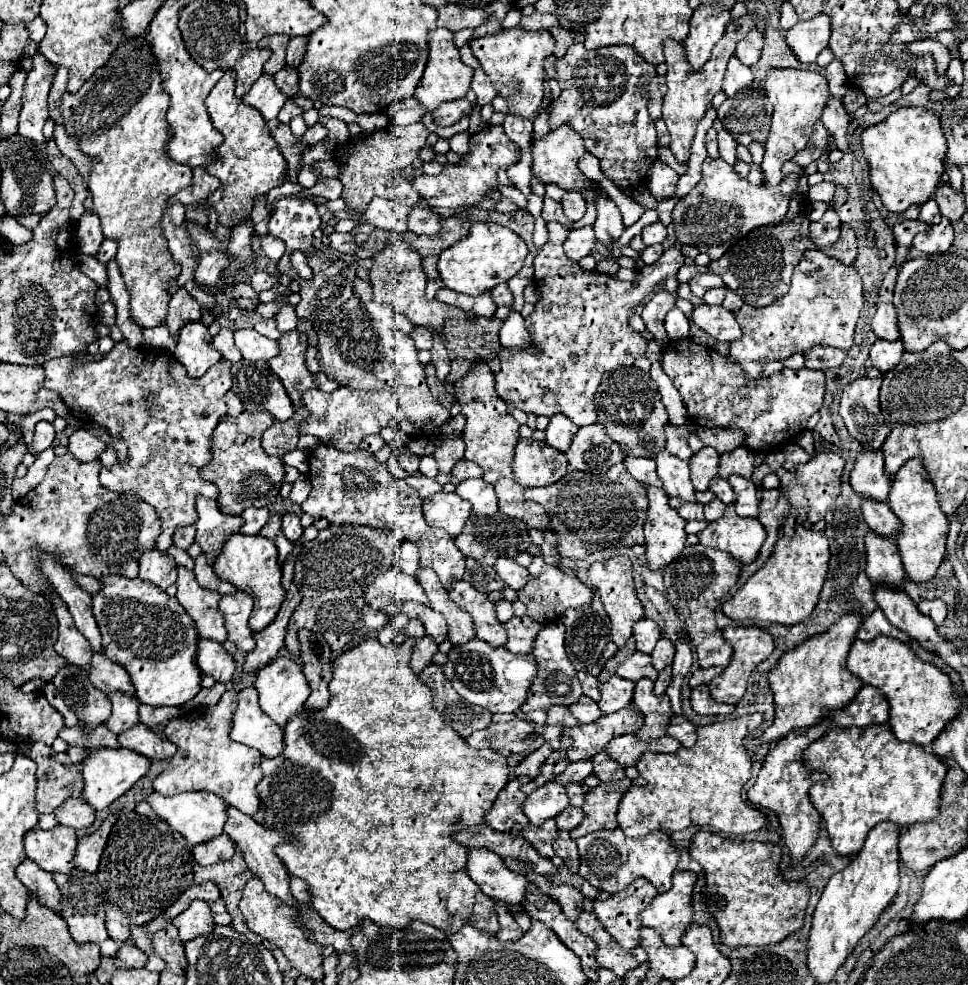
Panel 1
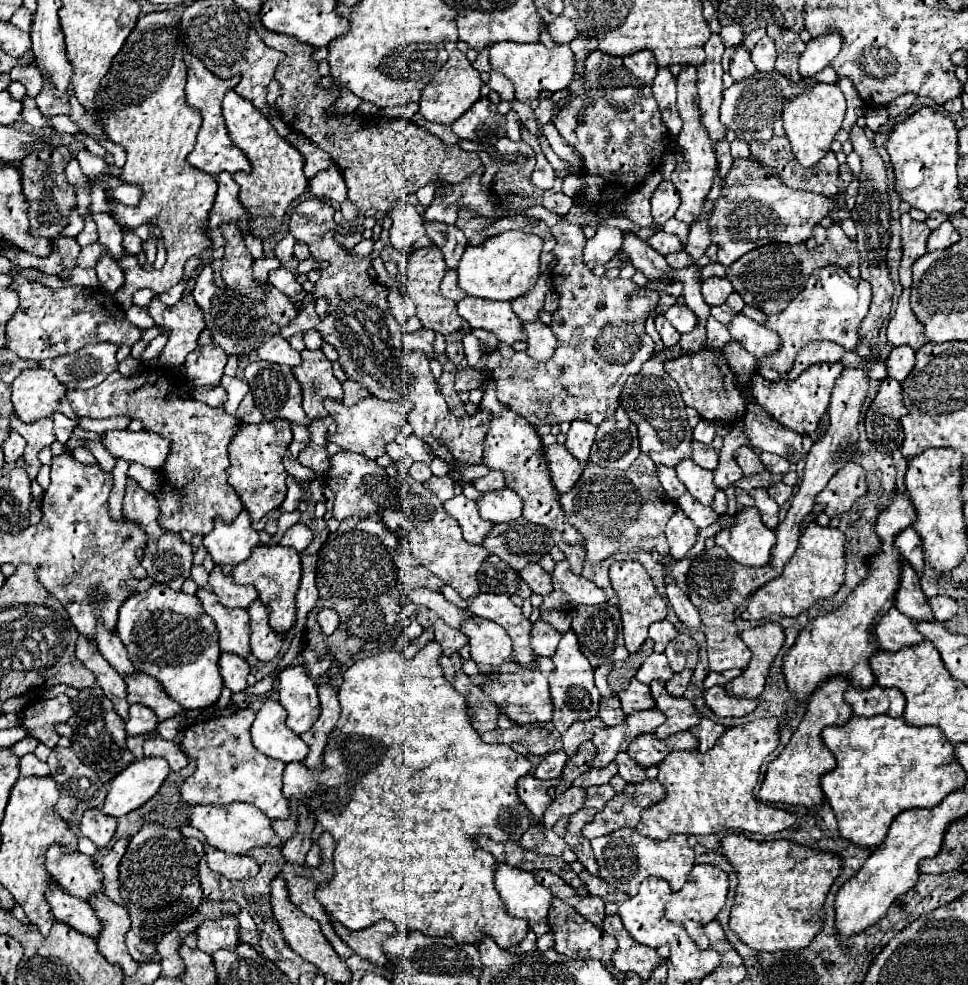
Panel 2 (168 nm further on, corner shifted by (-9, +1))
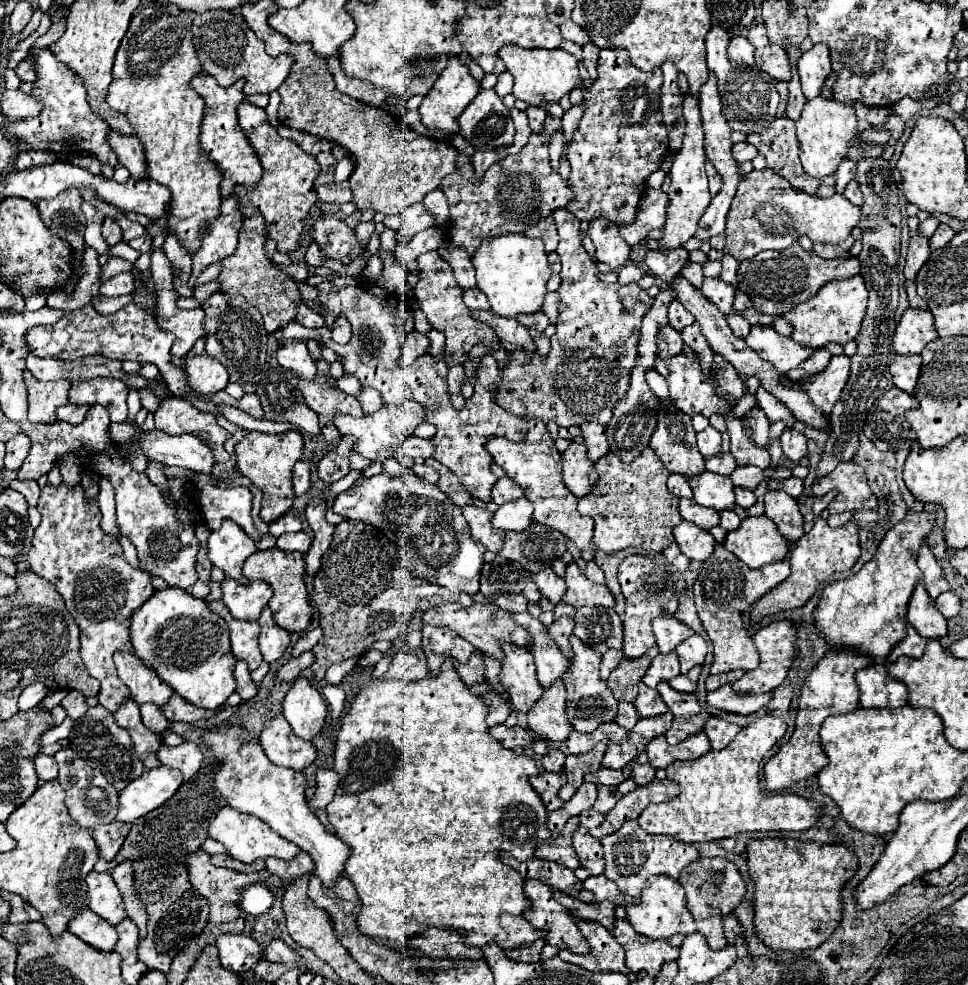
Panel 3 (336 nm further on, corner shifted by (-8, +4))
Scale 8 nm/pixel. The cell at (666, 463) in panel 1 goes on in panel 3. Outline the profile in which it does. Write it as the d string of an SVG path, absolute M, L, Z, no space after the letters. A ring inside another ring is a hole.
M705 470L689 478L689 486L693 490L693 500L701 506L709 506L715 510L727 510L735 506L733 484L727 476Z

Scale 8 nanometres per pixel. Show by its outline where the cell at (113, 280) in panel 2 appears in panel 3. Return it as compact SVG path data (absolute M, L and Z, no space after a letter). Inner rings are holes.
M117 274L109 280L105 280L101 284L101 294L103 296L123 296L123 294L131 294L135 284L133 284L133 276L131 274Z

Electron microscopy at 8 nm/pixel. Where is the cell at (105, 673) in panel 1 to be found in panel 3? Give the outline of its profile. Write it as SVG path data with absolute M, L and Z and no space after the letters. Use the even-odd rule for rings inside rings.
M171 694L169 702L165 702L161 706L161 712L167 720L183 720L183 722L195 722L195 720L209 718L215 714L213 710L203 710L203 708L197 708L197 706L185 702L179 694Z

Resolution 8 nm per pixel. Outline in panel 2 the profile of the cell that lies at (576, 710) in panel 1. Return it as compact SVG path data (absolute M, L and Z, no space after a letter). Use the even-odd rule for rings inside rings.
M610 697L610 699L602 699L598 717L600 717L608 727L616 727L616 725L620 725L620 723L626 719L626 713L622 711L622 705L620 705L618 697Z

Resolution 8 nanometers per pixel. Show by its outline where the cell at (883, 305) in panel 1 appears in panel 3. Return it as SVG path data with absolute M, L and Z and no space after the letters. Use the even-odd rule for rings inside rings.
M907 308L893 334L891 348L897 354L921 354L927 342L937 338L933 330L933 316L923 308Z

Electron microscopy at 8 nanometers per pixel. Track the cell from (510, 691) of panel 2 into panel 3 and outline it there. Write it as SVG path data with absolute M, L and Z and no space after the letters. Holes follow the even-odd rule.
M557 678L549 688L545 688L541 698L527 712L527 726L541 738L557 742L567 740L573 726L569 726L565 714L565 686L561 678Z

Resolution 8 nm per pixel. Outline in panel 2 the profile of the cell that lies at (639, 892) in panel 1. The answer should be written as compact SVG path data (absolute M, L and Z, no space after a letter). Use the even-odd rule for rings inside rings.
M647 877L642 881L638 895L630 897L628 901L618 903L618 915L620 915L626 931L630 933L630 937L634 937L642 945L656 949L656 947L668 943L670 937L676 937L684 931L680 925L670 923L664 915L664 907L670 901L670 895L672 895L672 889L670 889L670 885L666 885L666 881L662 881L660 877Z

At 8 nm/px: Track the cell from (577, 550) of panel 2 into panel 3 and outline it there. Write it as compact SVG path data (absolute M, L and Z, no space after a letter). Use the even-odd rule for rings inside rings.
M577 560L577 566L581 568L581 572L591 580L591 582L597 582L597 584L601 584L603 582L603 572L601 572L601 568L593 562L593 560Z

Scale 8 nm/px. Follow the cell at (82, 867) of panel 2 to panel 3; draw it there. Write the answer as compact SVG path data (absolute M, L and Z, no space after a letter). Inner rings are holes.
M91 870L85 878L87 882L87 906L109 924L117 924L125 918L125 910L121 906L121 894L109 872Z

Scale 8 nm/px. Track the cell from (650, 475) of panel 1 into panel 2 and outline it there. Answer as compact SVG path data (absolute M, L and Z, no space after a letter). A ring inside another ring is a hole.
M660 465L660 469L658 469L658 479L660 479L664 491L666 491L672 499L678 499L682 493L686 493L686 487L684 487L684 485L678 481L678 477L676 477L676 469L670 469L670 467Z

